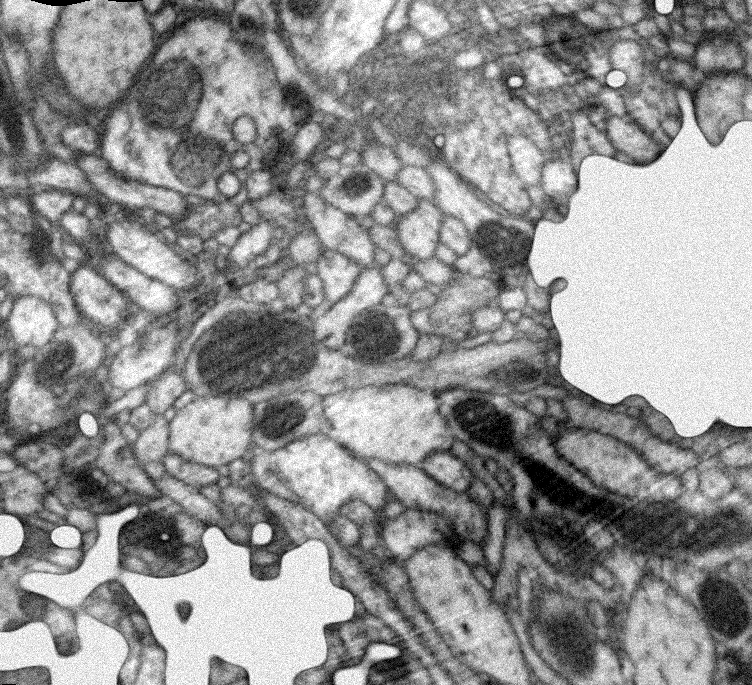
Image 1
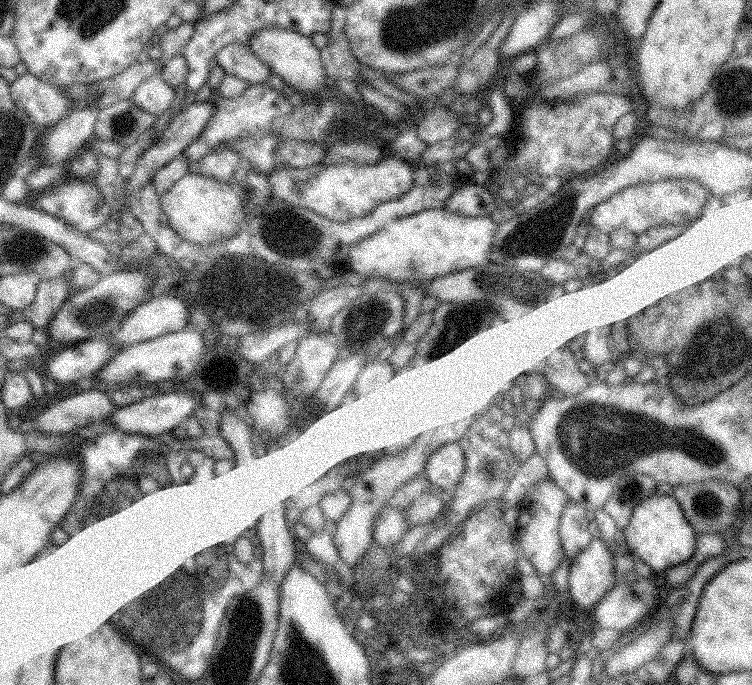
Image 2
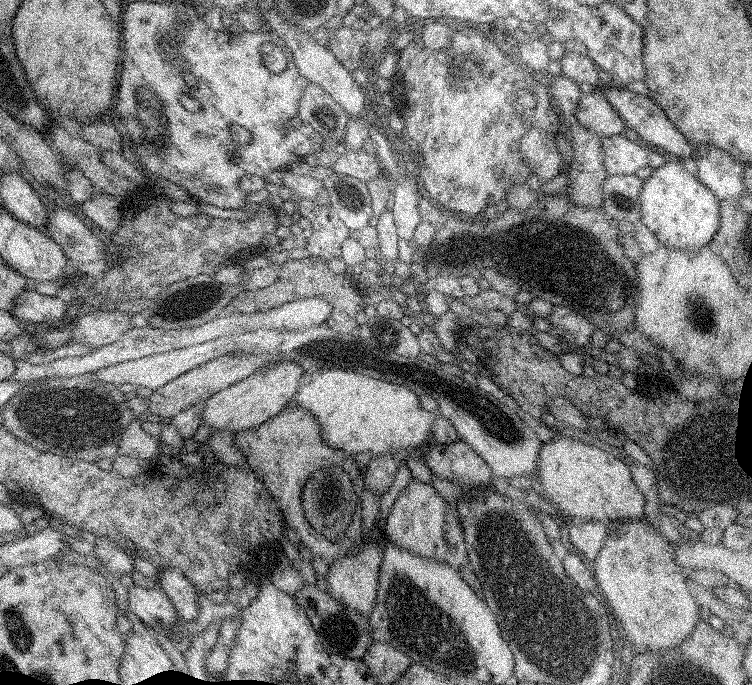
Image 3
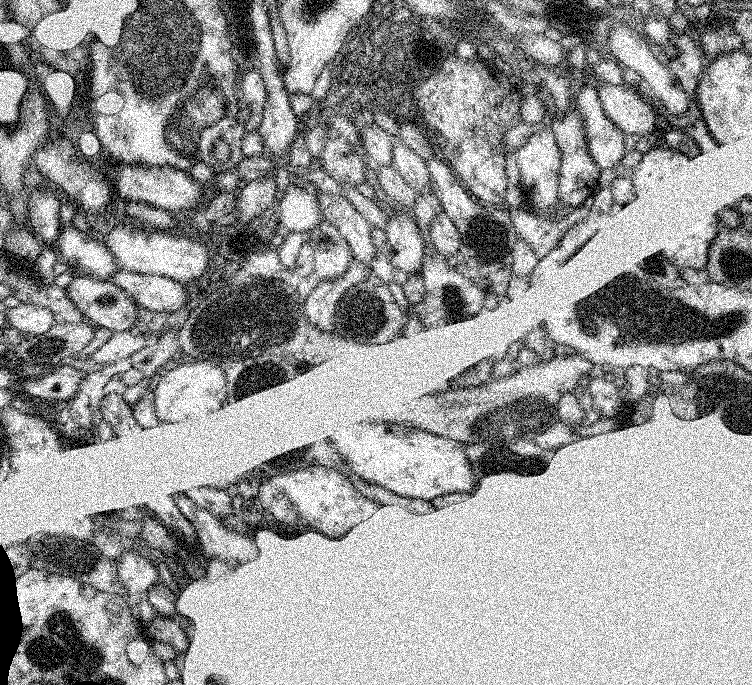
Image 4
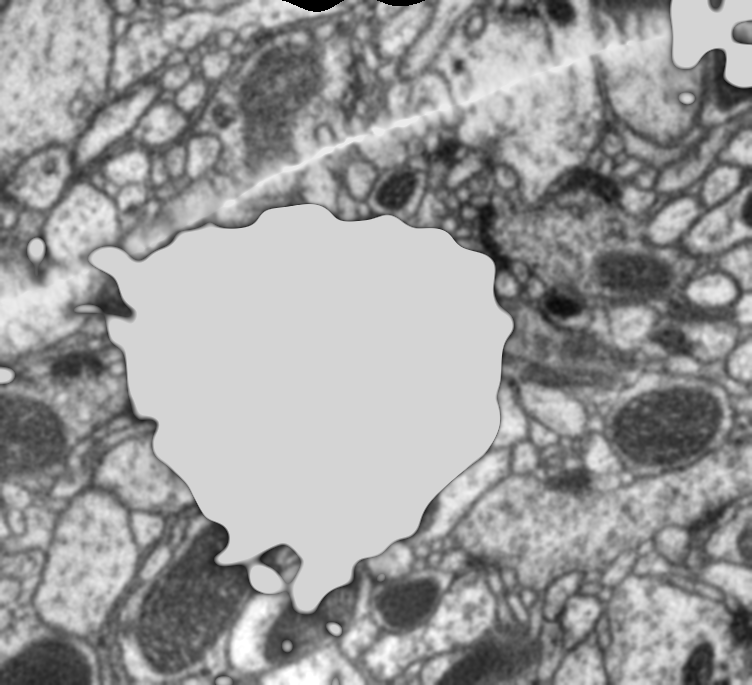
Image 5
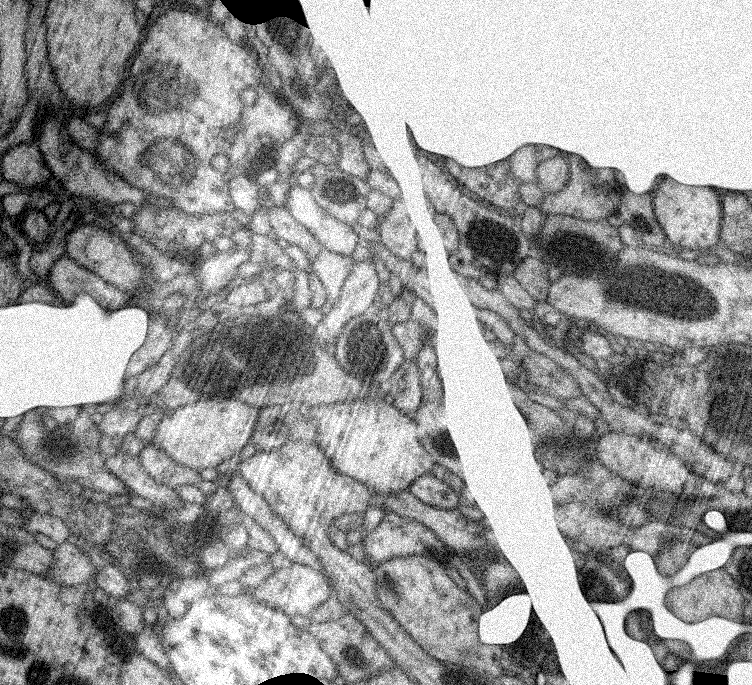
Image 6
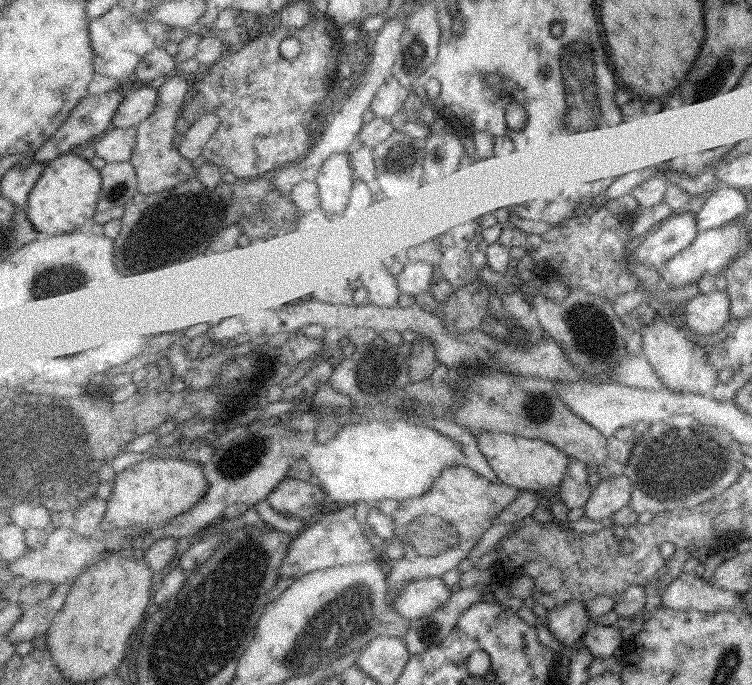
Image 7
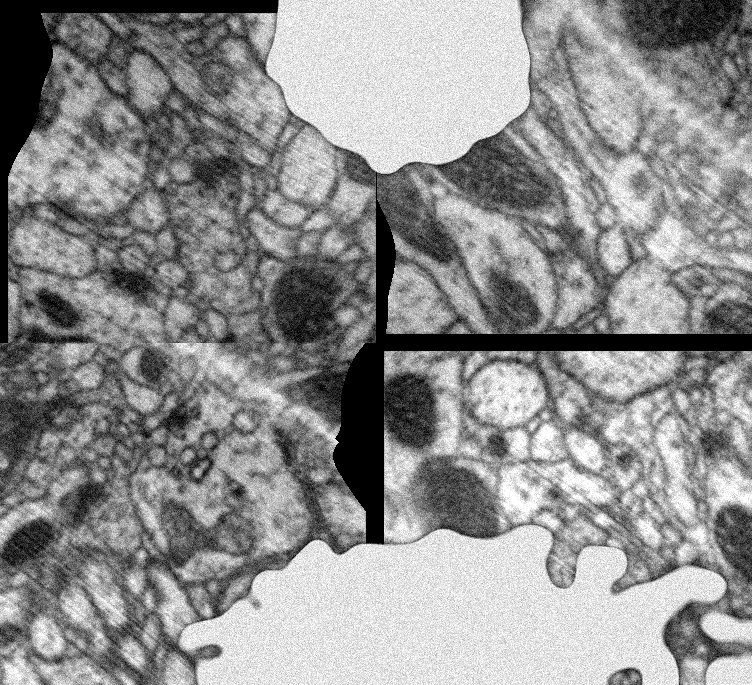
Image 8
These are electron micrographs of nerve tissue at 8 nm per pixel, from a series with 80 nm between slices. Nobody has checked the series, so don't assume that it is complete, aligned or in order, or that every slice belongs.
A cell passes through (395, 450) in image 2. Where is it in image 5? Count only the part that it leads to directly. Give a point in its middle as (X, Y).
(319, 192)

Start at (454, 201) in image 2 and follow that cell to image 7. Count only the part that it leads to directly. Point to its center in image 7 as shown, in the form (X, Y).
(295, 498)

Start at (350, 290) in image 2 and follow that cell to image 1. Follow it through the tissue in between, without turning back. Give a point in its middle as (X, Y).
(332, 328)

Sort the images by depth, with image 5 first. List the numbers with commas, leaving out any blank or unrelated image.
5, 3, 7, 8, 6, 1, 4, 2

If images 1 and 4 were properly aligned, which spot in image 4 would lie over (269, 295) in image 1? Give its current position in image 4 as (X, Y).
(262, 261)

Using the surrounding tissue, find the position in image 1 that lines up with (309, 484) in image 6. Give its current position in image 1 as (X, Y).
(317, 473)

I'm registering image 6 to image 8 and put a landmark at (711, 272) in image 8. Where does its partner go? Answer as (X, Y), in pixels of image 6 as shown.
(414, 383)

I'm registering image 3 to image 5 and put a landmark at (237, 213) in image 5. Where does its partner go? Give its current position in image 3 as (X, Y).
(480, 226)

